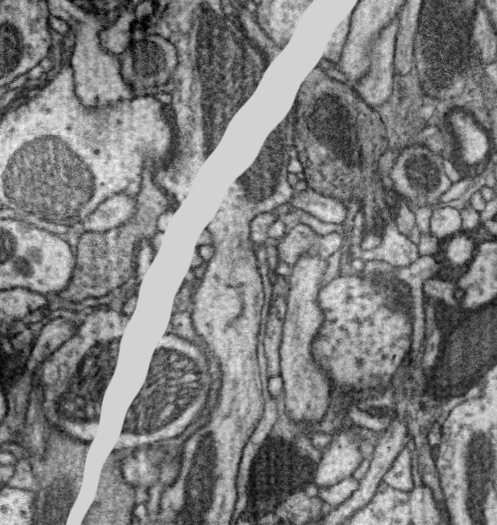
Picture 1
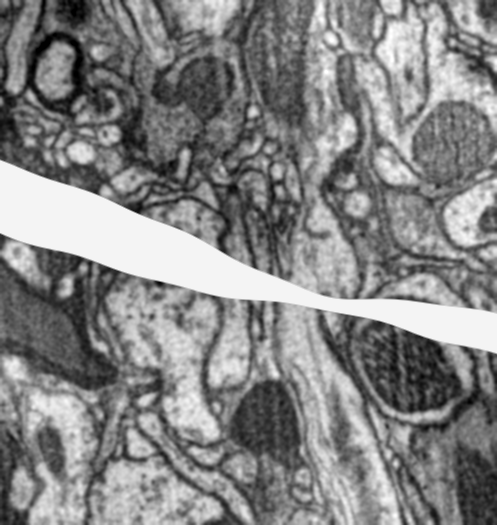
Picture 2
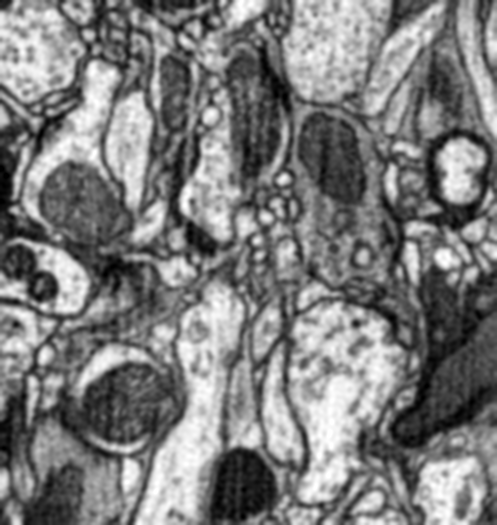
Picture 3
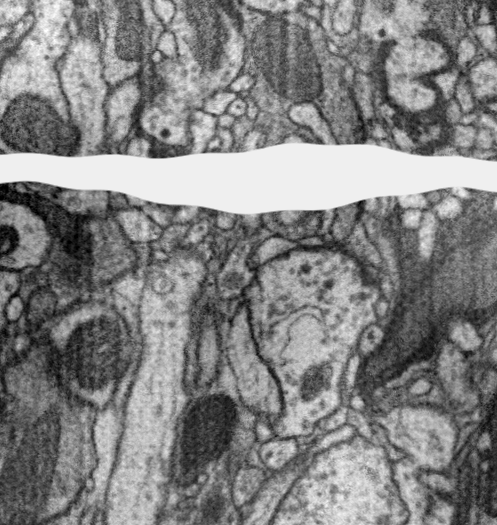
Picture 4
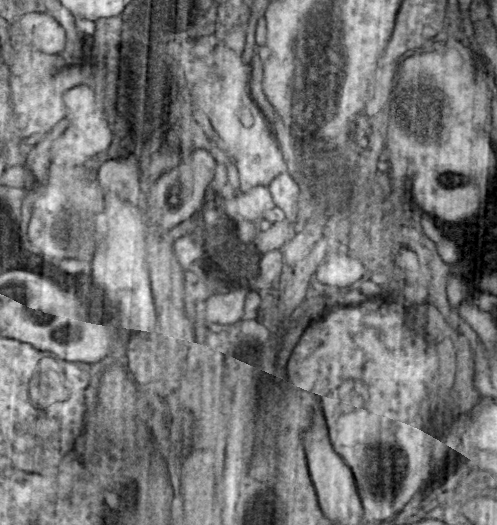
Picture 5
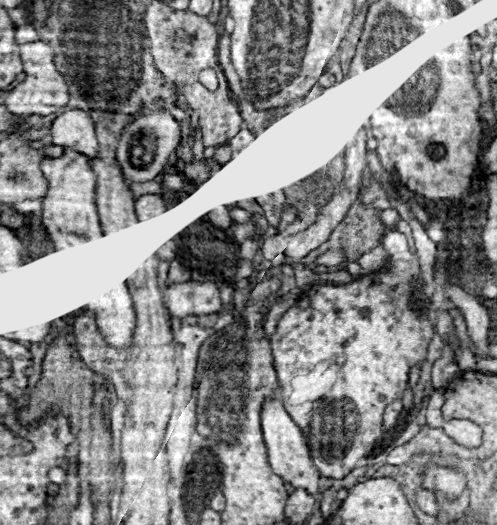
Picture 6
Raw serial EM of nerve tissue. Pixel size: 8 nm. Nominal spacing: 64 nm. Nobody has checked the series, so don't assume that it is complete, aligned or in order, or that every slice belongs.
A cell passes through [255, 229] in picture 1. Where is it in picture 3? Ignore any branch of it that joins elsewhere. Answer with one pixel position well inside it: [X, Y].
[243, 266]

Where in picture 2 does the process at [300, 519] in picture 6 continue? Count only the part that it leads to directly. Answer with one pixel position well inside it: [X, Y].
[209, 456]

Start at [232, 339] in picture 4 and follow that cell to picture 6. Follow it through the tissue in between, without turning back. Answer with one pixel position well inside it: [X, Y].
[290, 456]

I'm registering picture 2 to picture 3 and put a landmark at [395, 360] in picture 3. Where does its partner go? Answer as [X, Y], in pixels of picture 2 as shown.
[111, 312]

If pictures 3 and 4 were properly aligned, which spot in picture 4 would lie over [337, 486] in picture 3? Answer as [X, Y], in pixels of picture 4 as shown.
[310, 418]

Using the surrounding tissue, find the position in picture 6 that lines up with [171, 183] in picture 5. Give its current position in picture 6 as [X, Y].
[133, 144]

